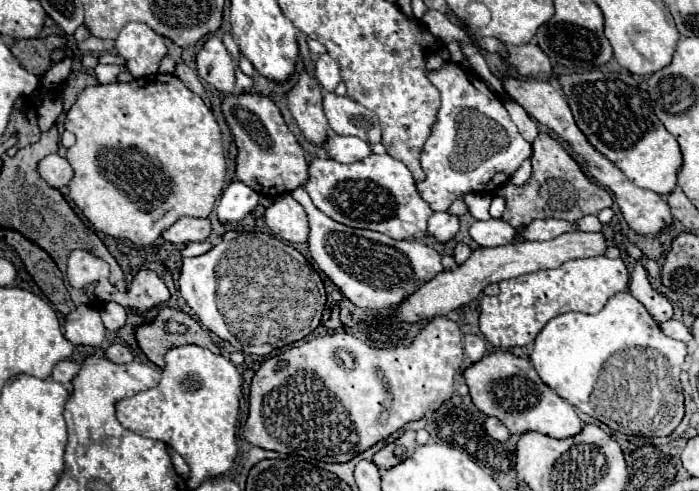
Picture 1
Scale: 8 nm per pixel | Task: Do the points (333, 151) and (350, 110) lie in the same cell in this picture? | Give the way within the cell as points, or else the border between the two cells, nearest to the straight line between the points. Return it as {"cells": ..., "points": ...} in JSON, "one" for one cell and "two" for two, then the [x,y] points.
{"cells":"two","points":[[332,133],[343,136],[353,135],[357,138],[363,139],[364,141],[367,141],[370,144]]}

